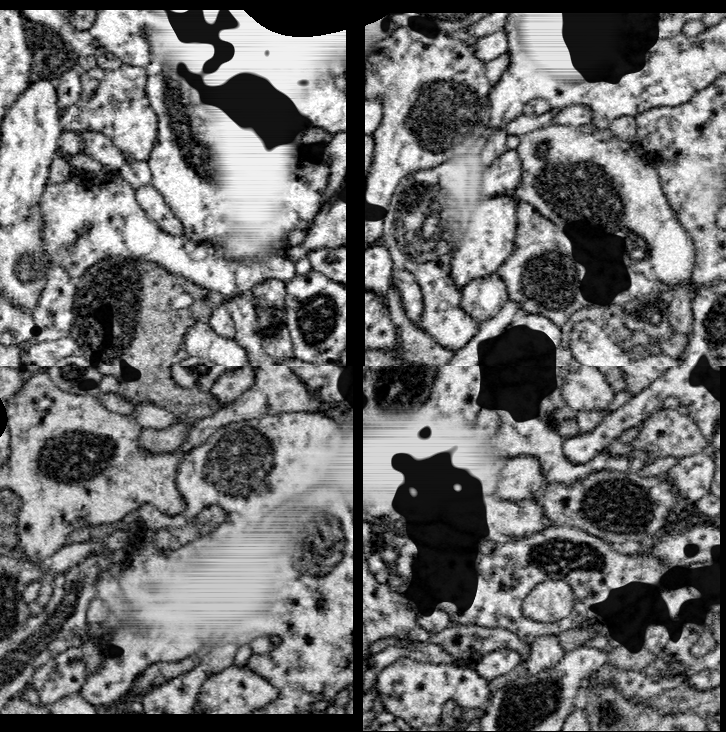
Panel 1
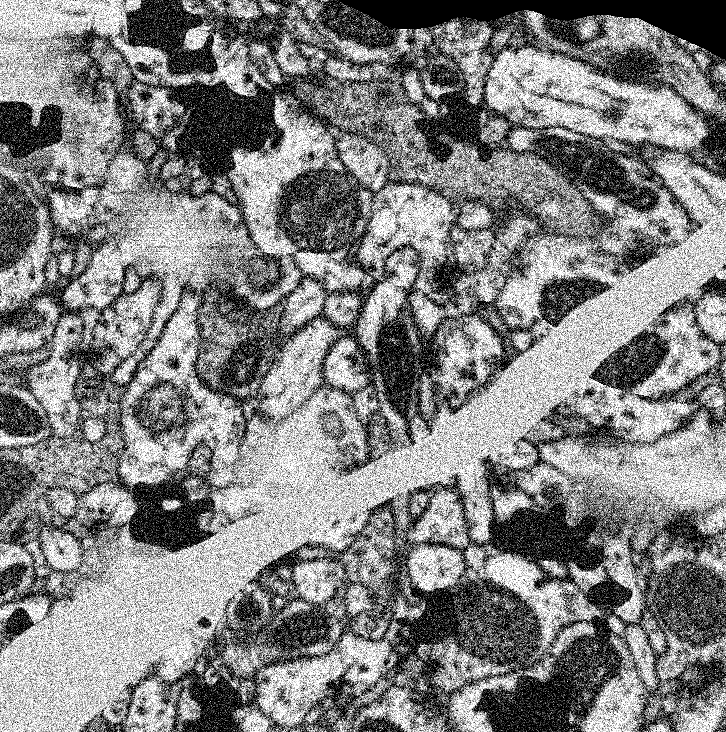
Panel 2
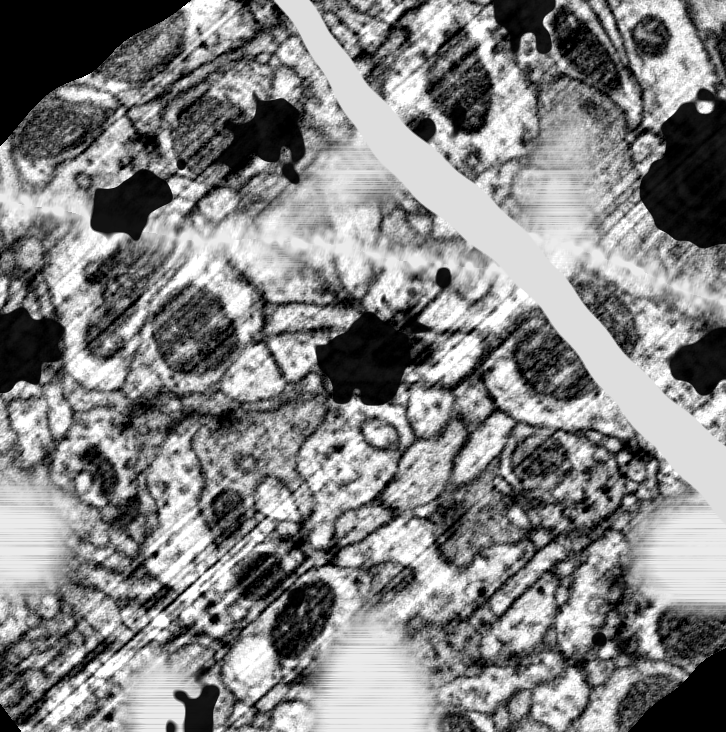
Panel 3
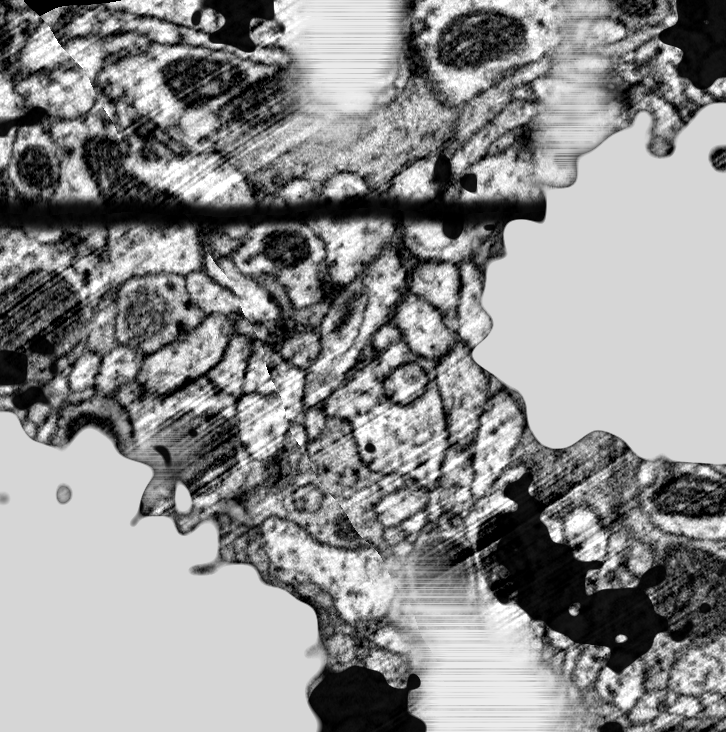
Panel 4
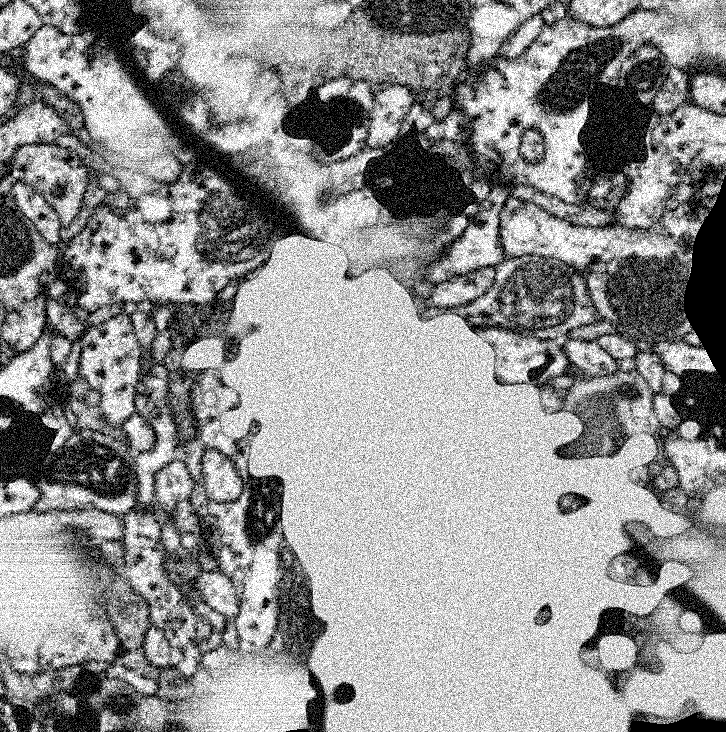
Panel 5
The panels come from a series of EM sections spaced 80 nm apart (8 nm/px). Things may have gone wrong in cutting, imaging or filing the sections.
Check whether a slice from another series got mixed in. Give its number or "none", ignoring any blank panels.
none

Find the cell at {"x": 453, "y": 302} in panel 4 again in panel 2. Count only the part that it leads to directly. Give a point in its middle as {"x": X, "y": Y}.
{"x": 342, "y": 309}

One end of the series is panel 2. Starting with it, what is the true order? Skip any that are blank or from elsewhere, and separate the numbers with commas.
2, 3, 4, 5, 1

